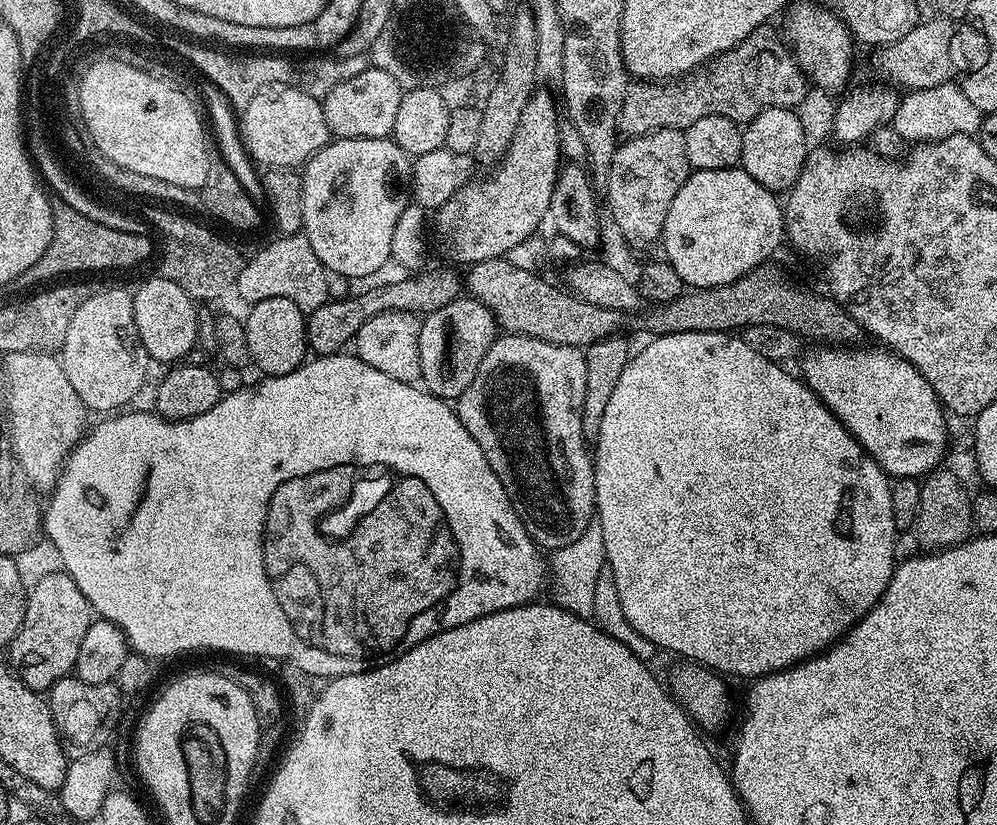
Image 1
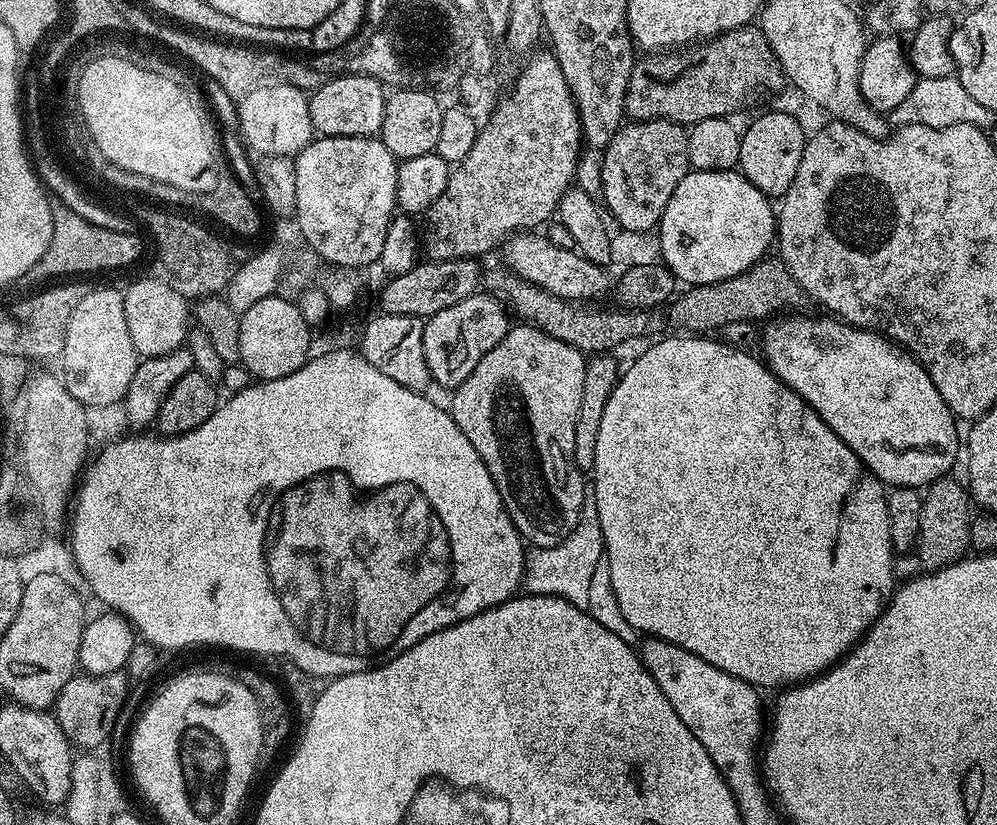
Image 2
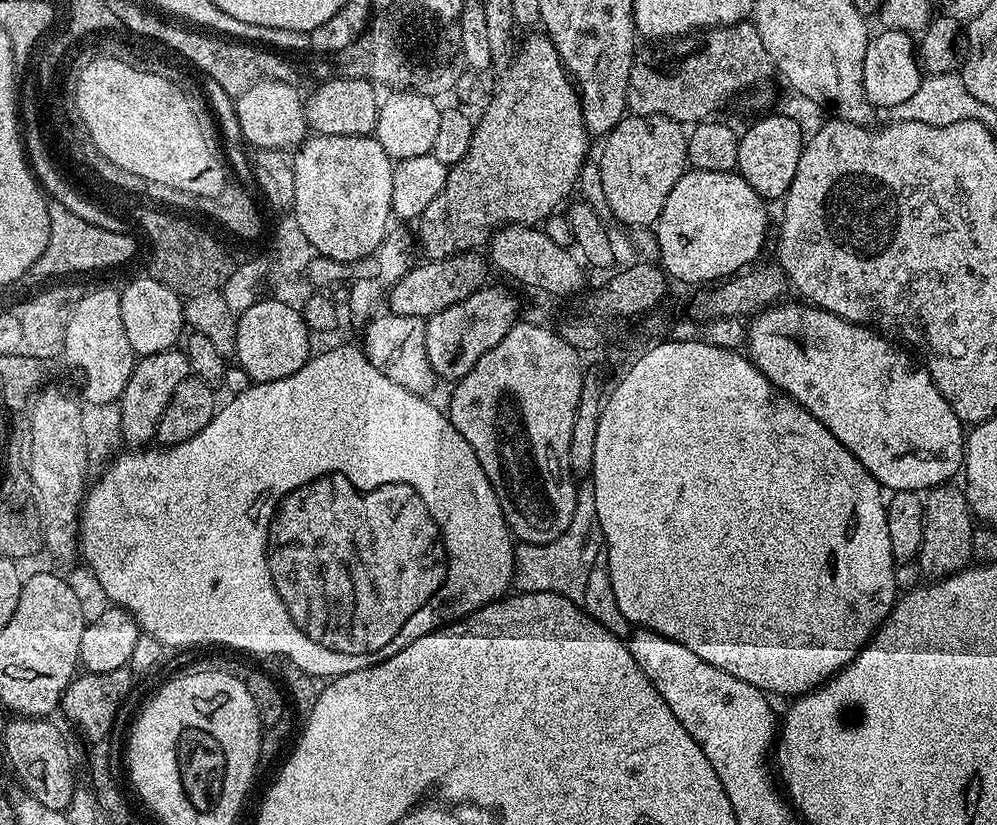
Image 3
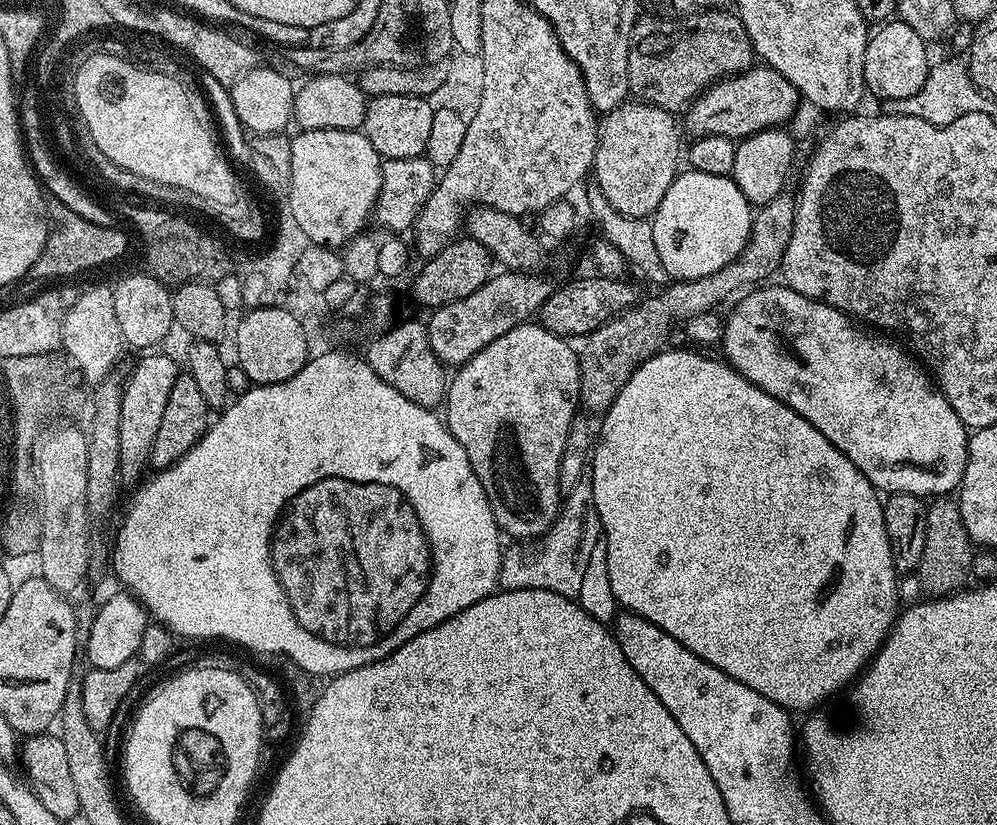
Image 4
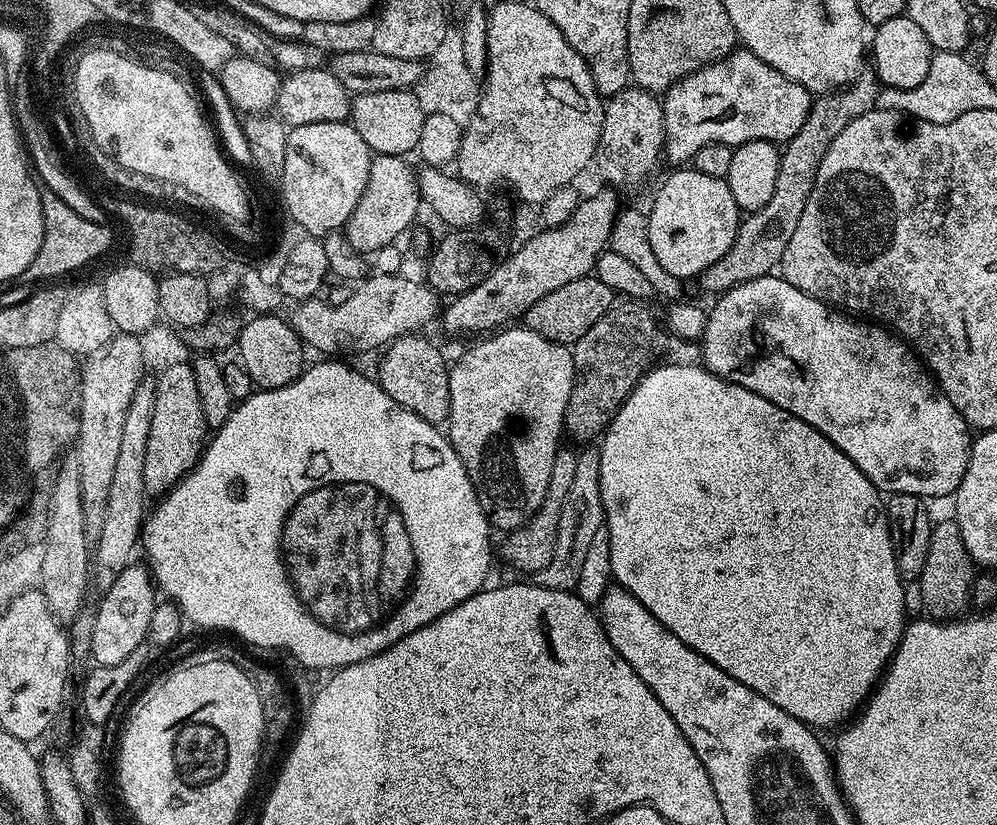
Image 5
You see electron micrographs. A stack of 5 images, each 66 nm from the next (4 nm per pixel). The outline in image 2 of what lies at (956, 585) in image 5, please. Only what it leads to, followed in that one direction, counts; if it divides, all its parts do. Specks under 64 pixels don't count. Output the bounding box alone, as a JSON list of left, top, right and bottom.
[914,478,974,570]

